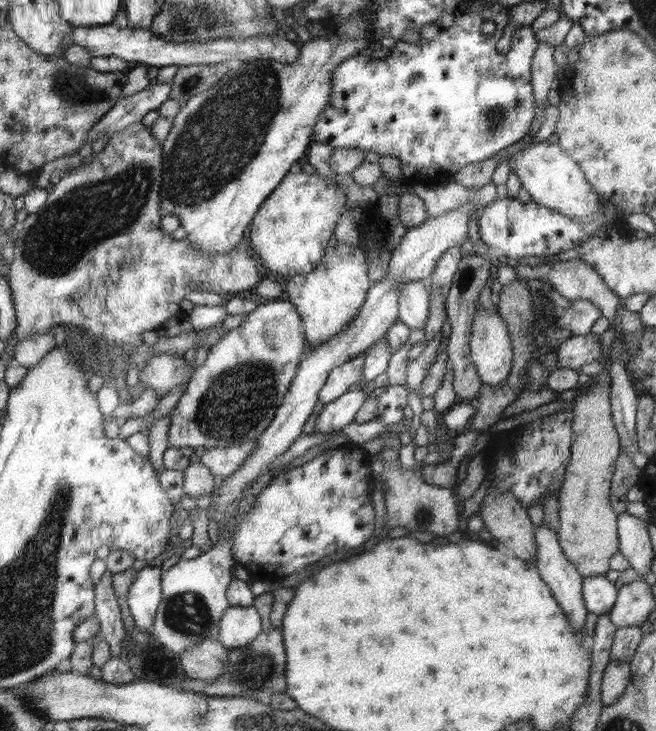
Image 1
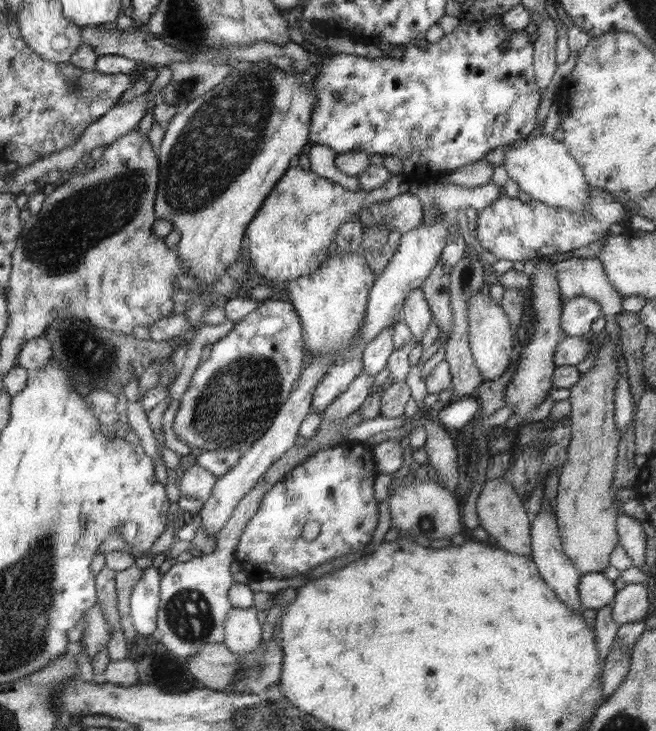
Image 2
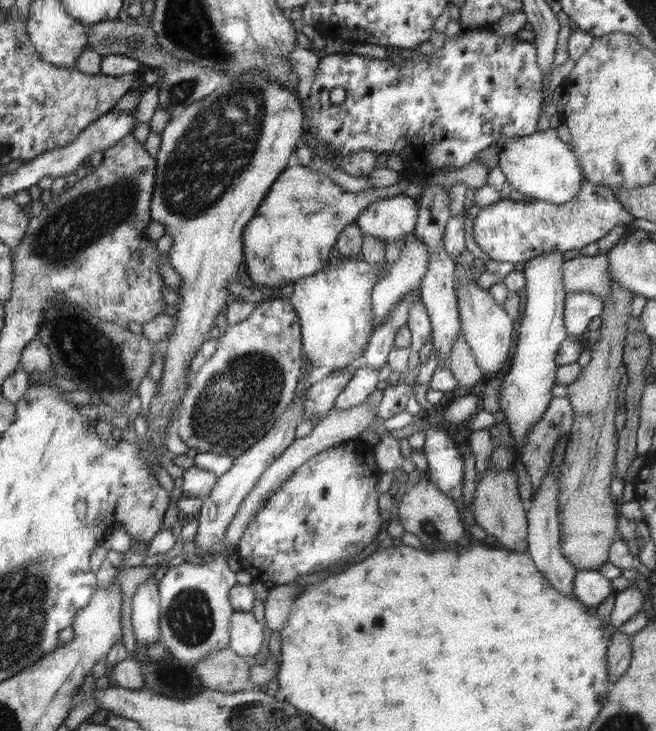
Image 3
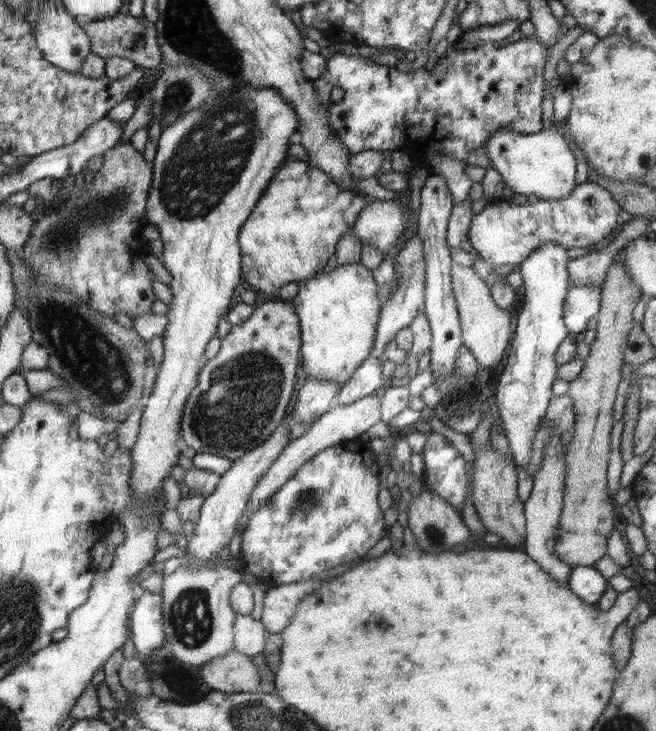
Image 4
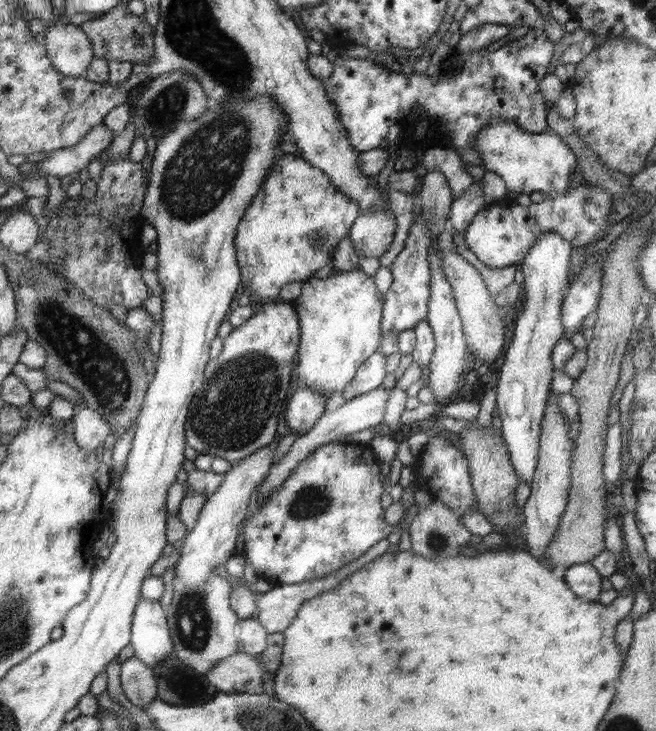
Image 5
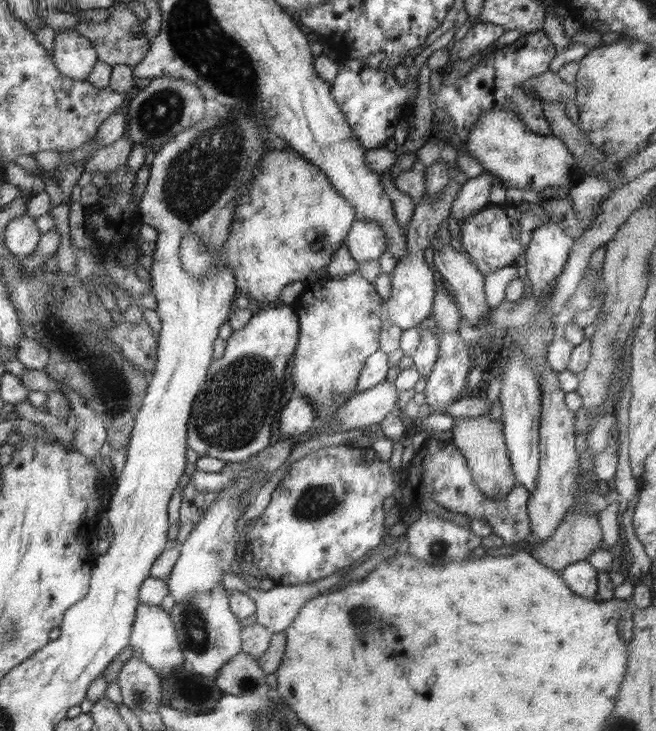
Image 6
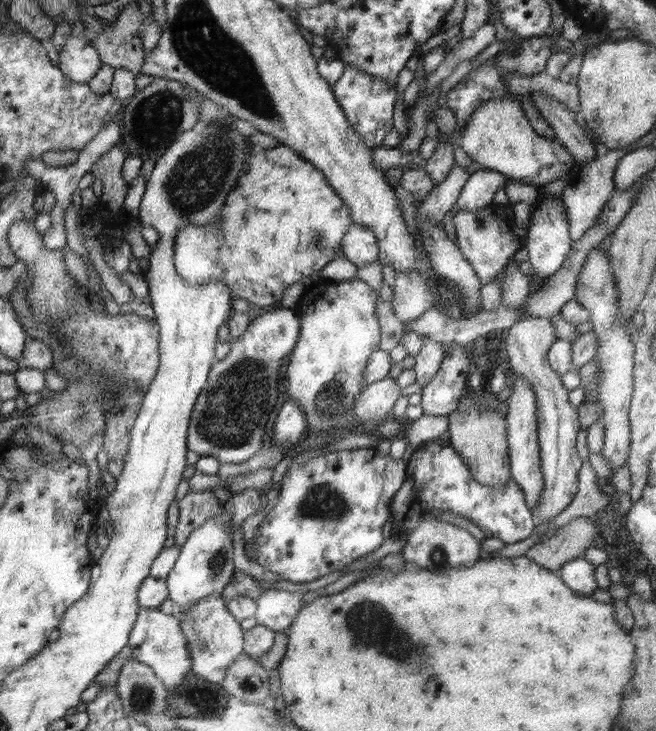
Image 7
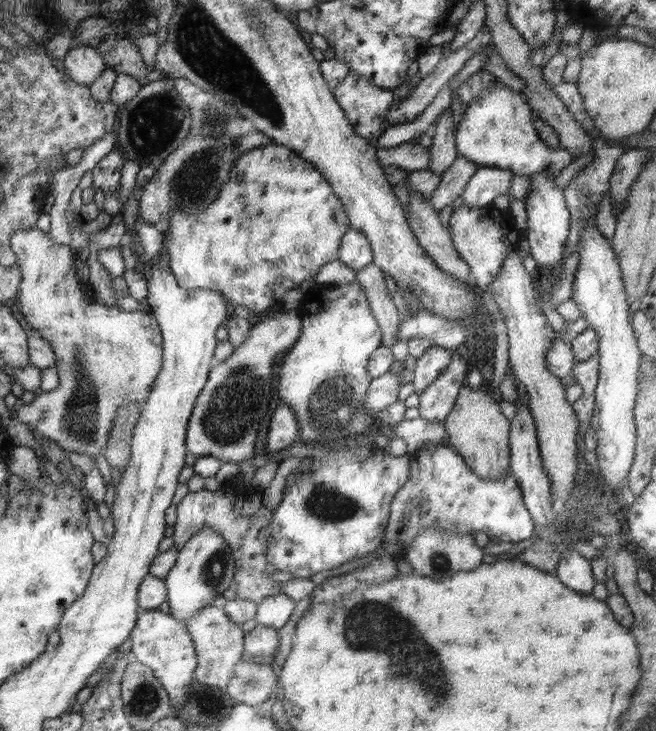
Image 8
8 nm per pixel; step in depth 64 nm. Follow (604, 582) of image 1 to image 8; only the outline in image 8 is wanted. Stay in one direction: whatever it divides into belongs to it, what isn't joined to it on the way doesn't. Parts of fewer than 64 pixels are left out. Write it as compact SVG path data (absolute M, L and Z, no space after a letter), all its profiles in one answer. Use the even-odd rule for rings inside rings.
M568 549L563 554L563 560L560 560L554 573L558 575L559 581L564 583L564 586L585 595L590 595L594 584L597 583L597 580L594 580L591 561L574 549Z

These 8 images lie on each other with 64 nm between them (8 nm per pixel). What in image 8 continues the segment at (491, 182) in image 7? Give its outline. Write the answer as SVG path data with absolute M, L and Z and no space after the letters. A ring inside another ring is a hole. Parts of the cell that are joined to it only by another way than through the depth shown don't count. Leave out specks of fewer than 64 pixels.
M478 166L461 194L464 198L463 205L476 207L479 210L491 205L499 194L507 194L510 200L508 212L516 225L516 229L526 230L528 226L526 204L509 194L514 175L508 169Z

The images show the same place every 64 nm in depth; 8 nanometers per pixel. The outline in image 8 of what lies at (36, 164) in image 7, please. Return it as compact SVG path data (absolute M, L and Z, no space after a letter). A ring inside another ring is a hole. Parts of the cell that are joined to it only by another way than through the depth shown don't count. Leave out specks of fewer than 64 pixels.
M114 129L110 130L99 141L84 148L82 158L75 166L66 164L62 168L55 168L49 172L50 192L54 196L54 204L49 213L52 226L47 234L51 236L52 242L59 243L60 246L69 246L72 242L70 225L66 216L70 207L70 196L79 186L84 173L92 170L104 156L114 150L116 141Z

